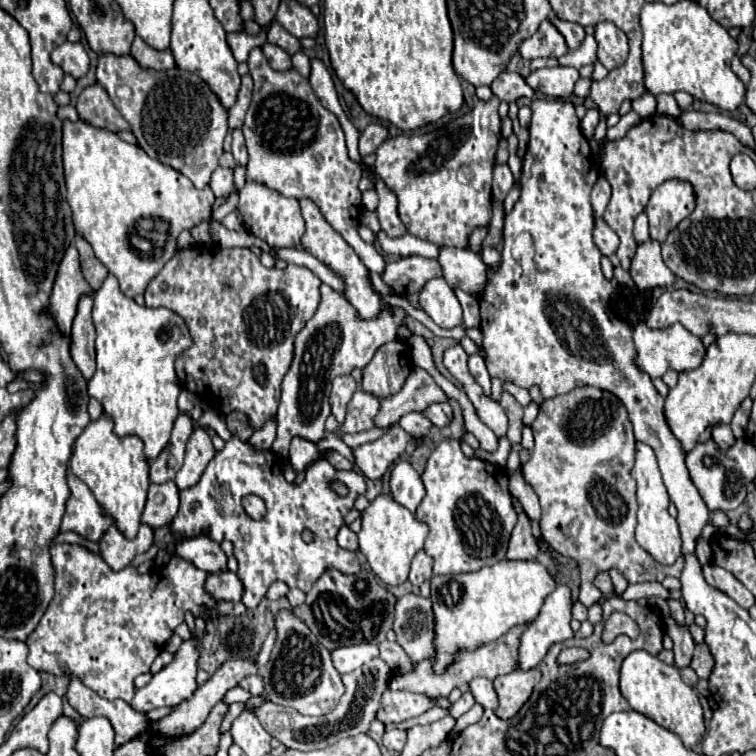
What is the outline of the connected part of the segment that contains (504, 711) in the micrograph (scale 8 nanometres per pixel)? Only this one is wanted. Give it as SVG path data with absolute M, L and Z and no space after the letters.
M530 669L530 671L512 671L506 675L500 675L494 679L496 693L500 697L500 705L496 709L496 715L500 719L510 719L514 717L520 707L528 701L532 695L534 685L540 681L540 671Z

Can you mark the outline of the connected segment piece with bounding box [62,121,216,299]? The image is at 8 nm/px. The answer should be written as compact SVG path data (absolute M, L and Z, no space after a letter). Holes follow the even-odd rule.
M64 121L62 159L68 205L72 209L76 233L80 233L92 245L96 259L112 275L116 275L122 293L130 299L144 293L148 283L170 261L172 253L176 251L176 237L180 231L190 229L212 215L212 203L216 197L212 197L210 187L202 191L196 189L188 177L148 157L138 145L122 141L108 129L96 129L84 121ZM144 217L158 217L162 221ZM128 239L132 245L128 245ZM132 247L140 255L132 253Z

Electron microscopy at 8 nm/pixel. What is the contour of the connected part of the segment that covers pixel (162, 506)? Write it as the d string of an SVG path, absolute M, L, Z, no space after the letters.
M174 481L166 483L152 483L148 489L148 501L146 509L142 513L142 523L146 523L152 529L168 525L174 515L178 513L178 487Z

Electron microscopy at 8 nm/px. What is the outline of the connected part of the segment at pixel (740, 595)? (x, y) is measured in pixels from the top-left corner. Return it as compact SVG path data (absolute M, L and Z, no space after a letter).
M704 565L702 567L702 573L704 573L704 579L710 587L726 593L728 597L732 597L740 607L744 609L750 609L754 605L754 595L732 575L728 573L726 569L722 567L716 567L716 565Z

